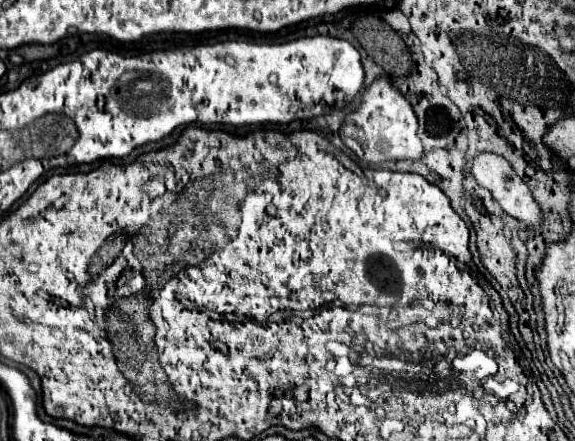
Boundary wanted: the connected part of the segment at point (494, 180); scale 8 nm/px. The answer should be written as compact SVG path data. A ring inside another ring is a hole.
M479 155L473 159L471 173L481 187L491 191L493 199L505 213L523 221L529 227L539 227L543 221L539 205L533 201L529 187L513 173L509 163L499 155Z

